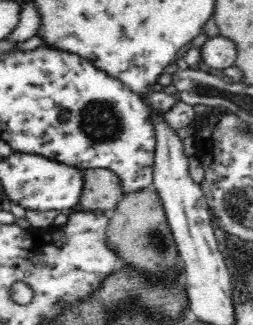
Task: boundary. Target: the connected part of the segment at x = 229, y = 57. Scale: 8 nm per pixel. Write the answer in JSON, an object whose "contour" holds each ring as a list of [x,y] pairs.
{"contour":[[[222,36],[212,37],[206,40],[204,44],[198,47],[201,60],[200,66],[202,69],[219,69],[234,66],[234,58],[236,58],[236,50],[234,44]]]}

